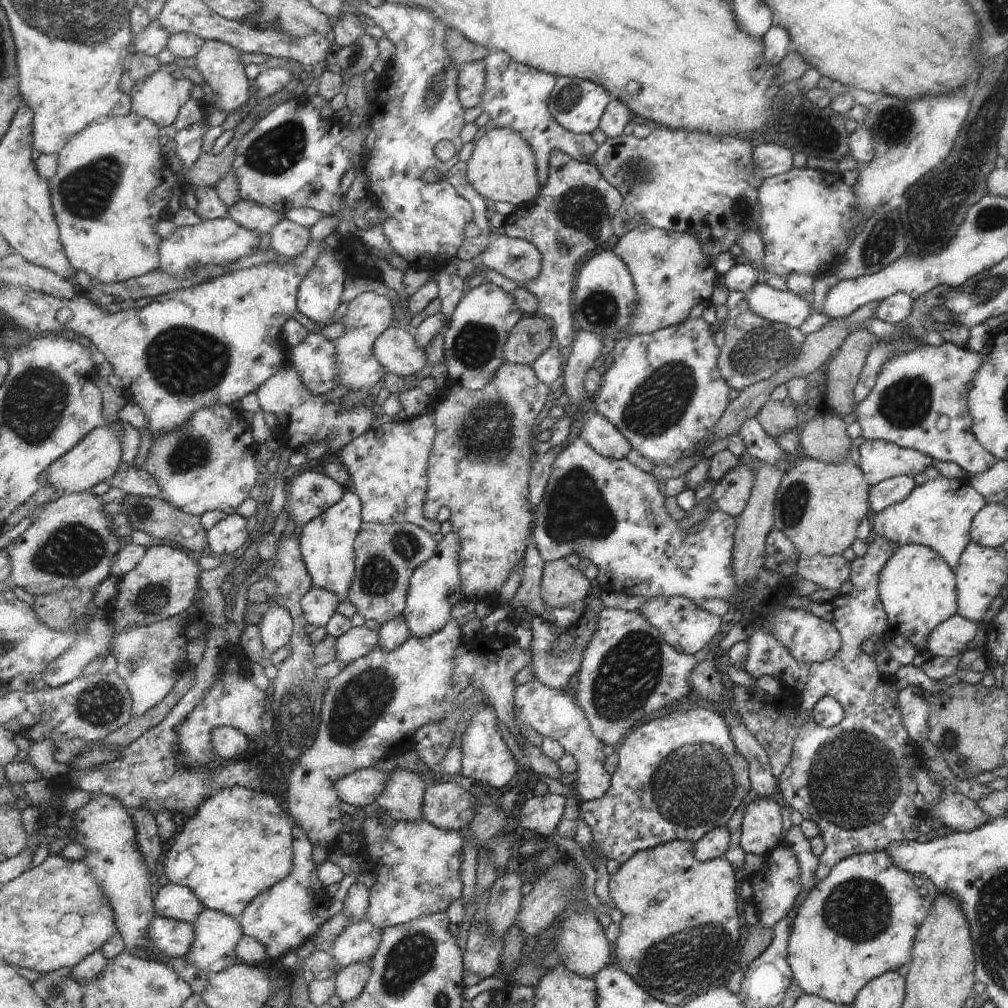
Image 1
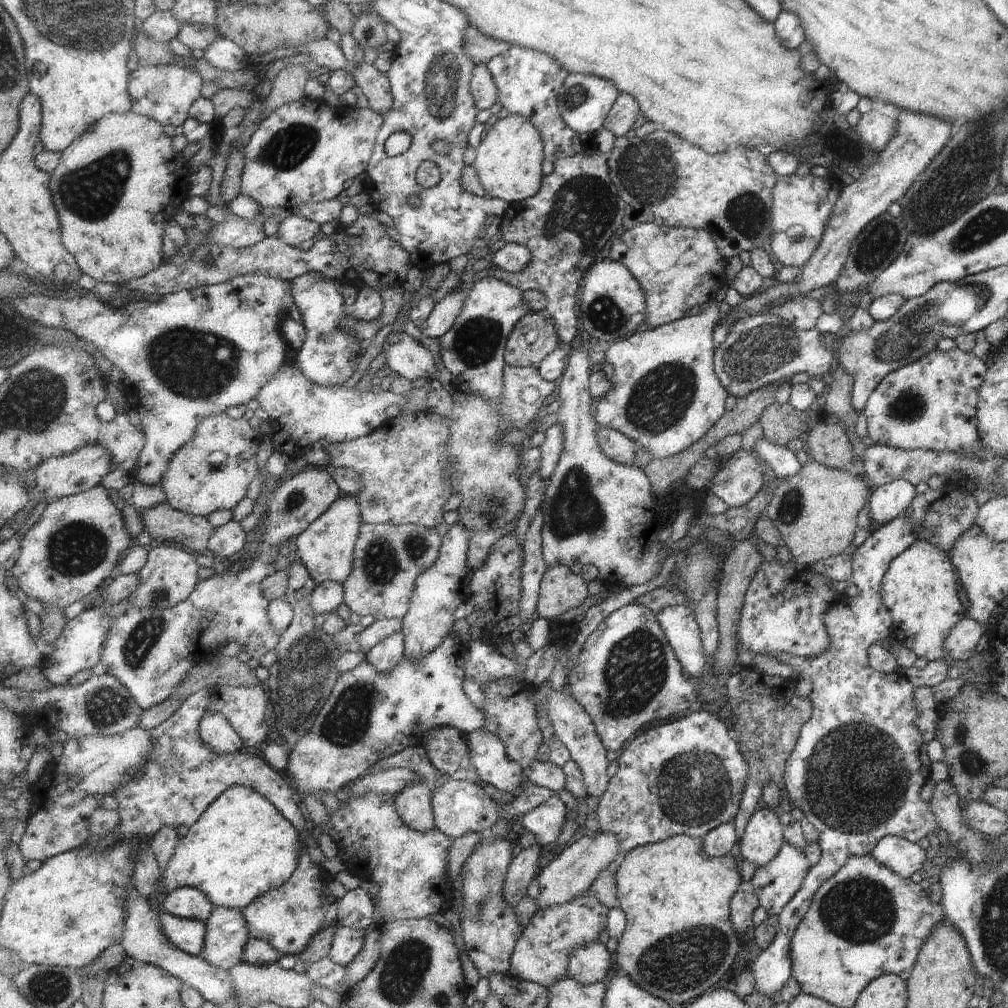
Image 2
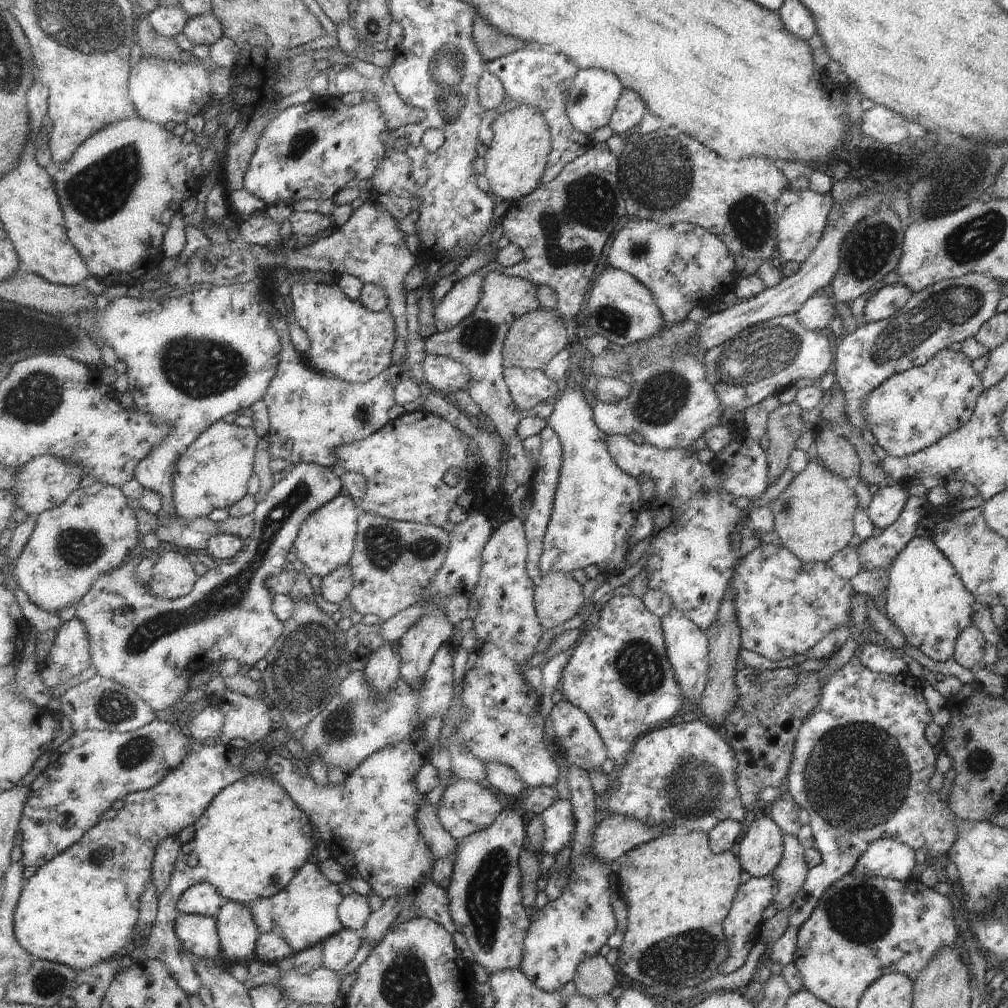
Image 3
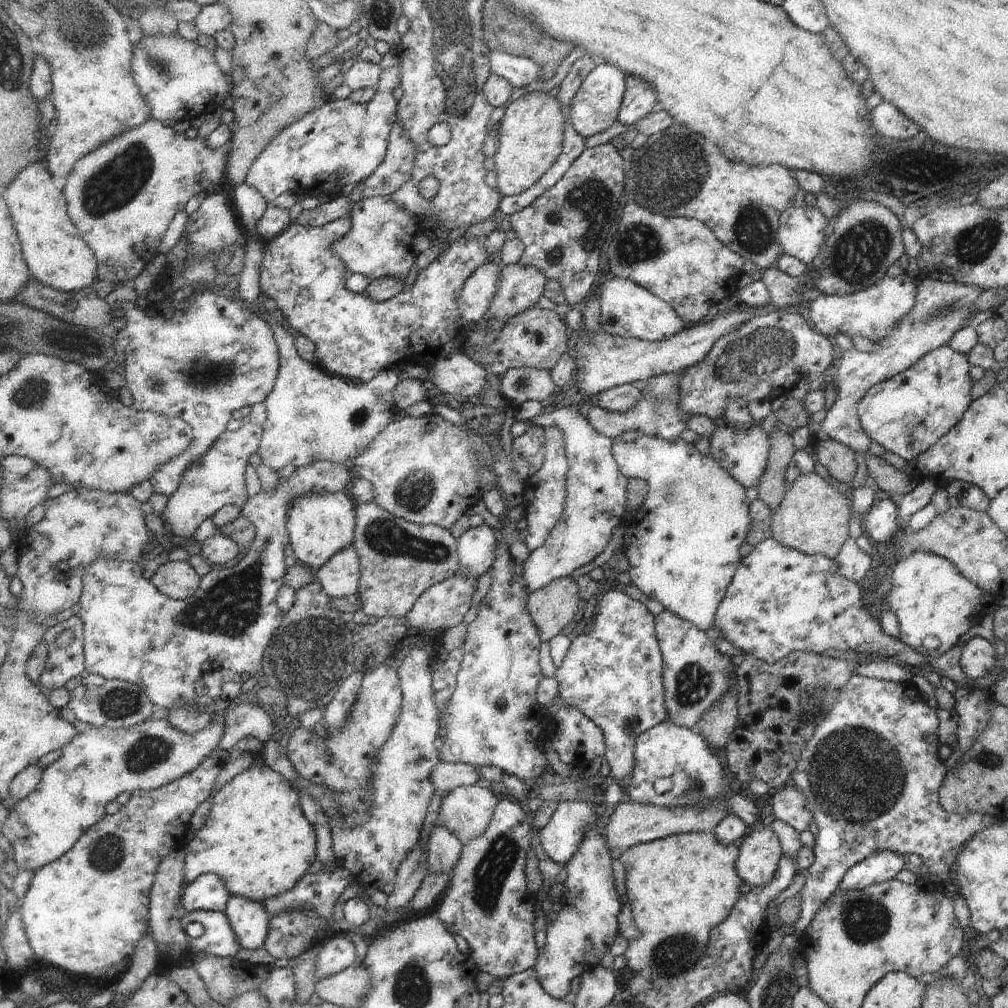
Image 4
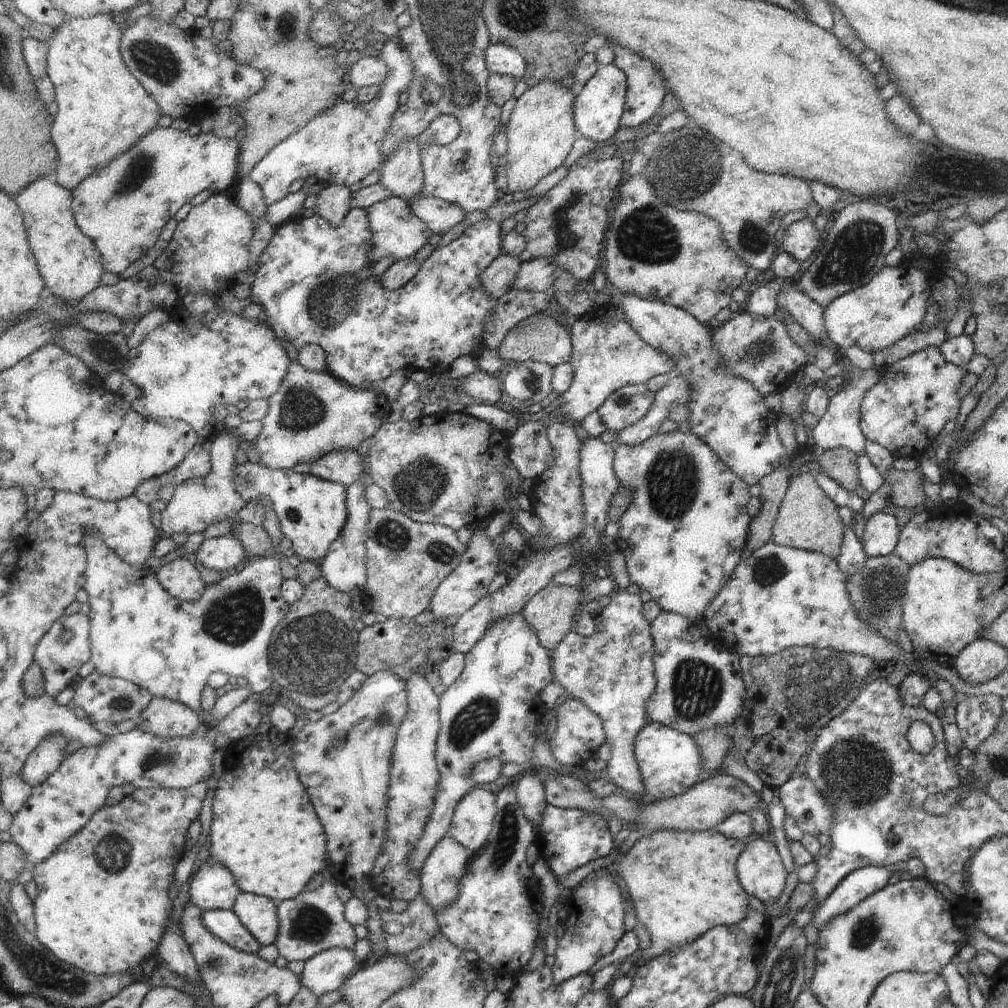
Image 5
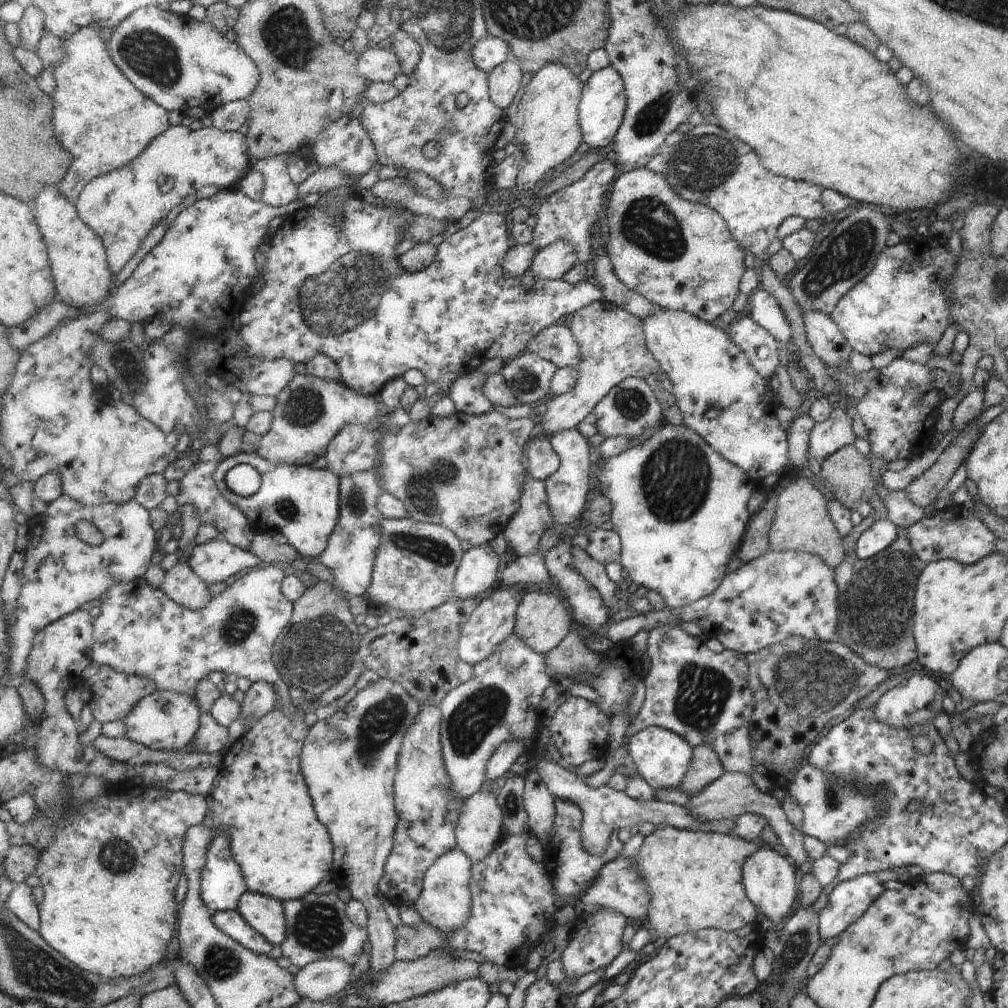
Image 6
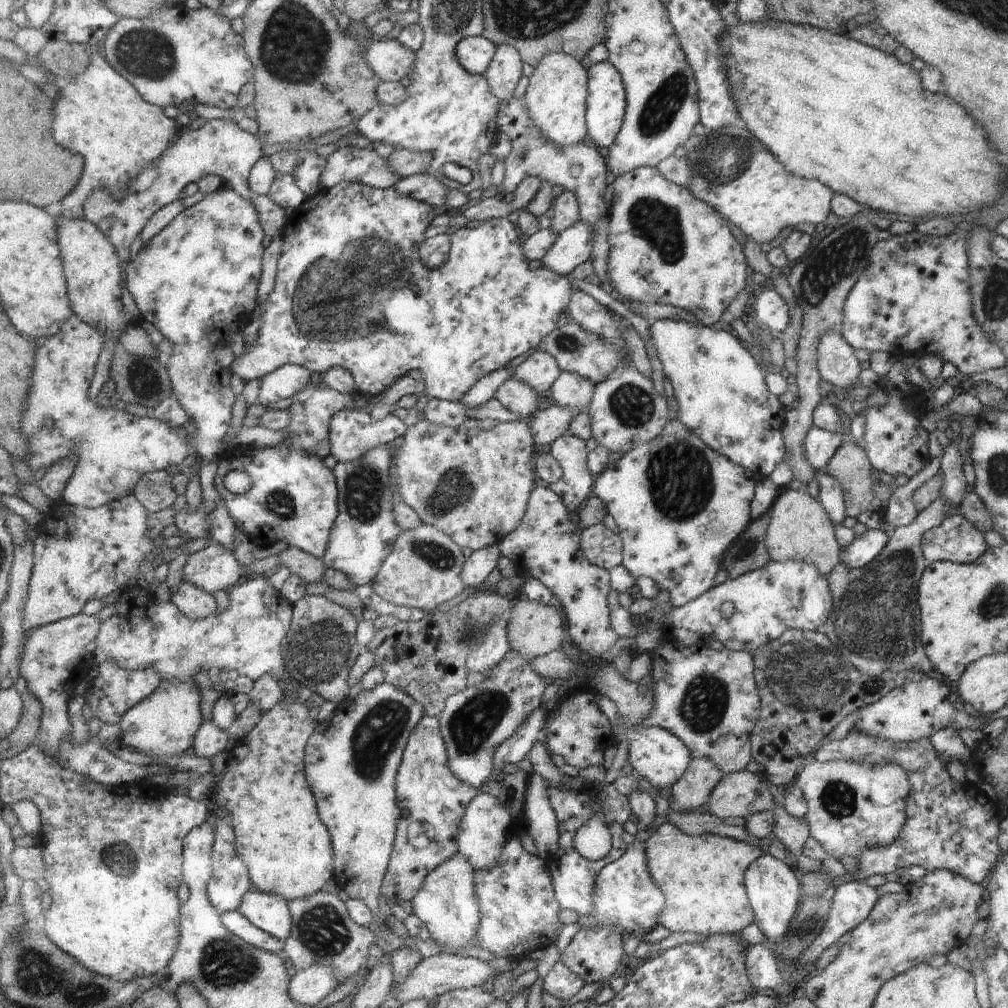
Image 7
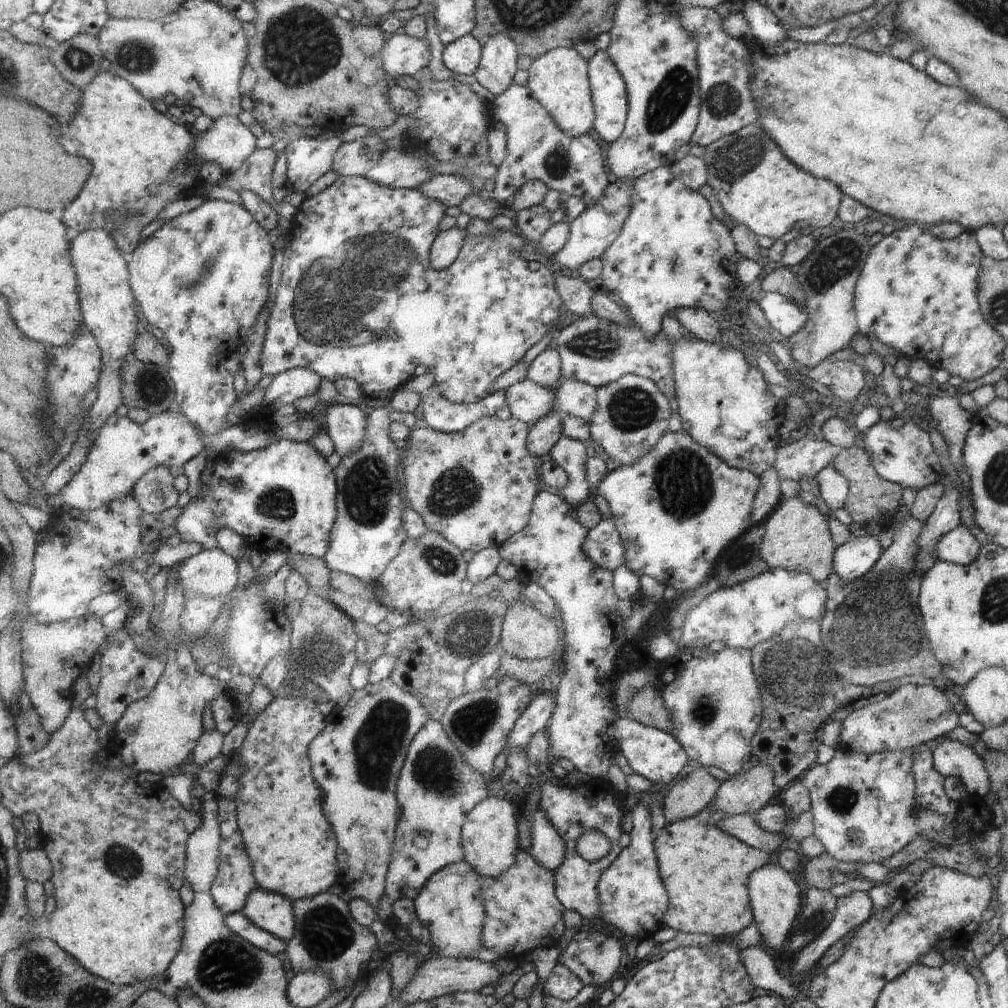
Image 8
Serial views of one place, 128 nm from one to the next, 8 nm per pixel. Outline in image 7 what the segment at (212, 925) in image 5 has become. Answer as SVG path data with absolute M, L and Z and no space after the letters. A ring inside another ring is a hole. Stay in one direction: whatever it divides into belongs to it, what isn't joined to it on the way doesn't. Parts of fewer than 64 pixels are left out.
M239 910L225 912L220 918L228 932L235 934L250 946L275 955L285 949L285 942L254 926Z

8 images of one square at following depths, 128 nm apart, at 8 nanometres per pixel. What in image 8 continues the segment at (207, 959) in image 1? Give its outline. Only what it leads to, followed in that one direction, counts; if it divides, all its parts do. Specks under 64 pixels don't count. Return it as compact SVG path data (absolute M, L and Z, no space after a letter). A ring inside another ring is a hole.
M258 888L248 896L242 910L263 930L290 941L296 933L296 912L289 897Z

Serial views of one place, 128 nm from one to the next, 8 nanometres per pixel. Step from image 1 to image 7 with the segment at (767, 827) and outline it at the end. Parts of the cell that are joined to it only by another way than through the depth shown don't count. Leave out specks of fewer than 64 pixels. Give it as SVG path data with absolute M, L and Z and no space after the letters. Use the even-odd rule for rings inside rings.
M762 855L745 870L744 890L748 892L748 902L755 916L755 926L769 943L777 944L785 934L789 920L794 916L798 898L803 895L797 871L791 870L789 866L770 855Z

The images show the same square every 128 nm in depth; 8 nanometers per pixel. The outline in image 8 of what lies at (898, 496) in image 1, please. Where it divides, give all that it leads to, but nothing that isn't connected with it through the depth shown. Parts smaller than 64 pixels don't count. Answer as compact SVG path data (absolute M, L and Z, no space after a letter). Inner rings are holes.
M873 533L855 537L835 548L829 576L837 574L839 580L853 582L871 570L881 553Z

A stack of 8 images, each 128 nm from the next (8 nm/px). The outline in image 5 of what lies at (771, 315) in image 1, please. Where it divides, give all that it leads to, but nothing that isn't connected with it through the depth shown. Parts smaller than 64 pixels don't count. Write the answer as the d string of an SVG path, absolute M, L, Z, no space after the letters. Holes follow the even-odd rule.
M909 258L897 266L884 265L869 282L838 296L822 308L823 328L828 341L841 349L857 346L863 352L871 353L888 348L904 336L920 330L931 283L929 276Z

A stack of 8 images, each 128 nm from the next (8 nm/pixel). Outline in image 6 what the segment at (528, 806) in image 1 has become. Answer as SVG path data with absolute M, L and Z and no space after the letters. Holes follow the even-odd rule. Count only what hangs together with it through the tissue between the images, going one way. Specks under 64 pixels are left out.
M555 799L556 816L554 819L555 835L550 840L549 846L544 849L545 869L549 872L549 877L553 880L553 887L556 893L569 904L574 904L577 899L581 900L580 893L590 889L593 880L600 875L605 864L615 861L617 856L623 852L623 842L619 840L619 834L614 832L610 839L609 847L603 855L593 855L584 847L582 827L584 826L584 815L576 806L565 800Z

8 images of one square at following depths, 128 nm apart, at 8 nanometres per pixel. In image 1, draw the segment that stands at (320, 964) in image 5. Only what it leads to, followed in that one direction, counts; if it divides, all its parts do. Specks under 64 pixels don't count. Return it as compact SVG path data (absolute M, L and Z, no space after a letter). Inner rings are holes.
M361 921L345 929L334 942L331 954L342 968L371 962L379 952L383 932L384 929L375 926L371 921Z

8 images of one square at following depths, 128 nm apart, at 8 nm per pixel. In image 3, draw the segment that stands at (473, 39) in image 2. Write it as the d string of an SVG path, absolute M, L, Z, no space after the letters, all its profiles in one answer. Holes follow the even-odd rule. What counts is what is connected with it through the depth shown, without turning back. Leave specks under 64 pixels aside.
M483 16L475 17L474 40L481 54L489 61L504 57L525 48L538 48L539 46L517 36L501 32L497 26L491 26Z

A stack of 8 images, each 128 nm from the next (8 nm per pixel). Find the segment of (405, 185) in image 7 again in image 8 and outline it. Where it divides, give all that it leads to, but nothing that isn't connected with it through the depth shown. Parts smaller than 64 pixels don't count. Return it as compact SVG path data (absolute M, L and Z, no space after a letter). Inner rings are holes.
M441 173L433 176L423 186L419 186L419 189L429 194L429 198L439 200L441 204L445 204L447 207L460 207L467 196L477 194L475 188L467 180L463 180L461 175L442 175Z

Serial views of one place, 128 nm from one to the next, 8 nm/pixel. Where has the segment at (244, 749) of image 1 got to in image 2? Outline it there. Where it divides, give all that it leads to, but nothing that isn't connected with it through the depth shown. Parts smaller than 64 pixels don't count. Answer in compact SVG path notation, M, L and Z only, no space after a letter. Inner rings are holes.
M220 713L207 714L200 723L200 736L209 748L215 752L230 754L241 751L243 740L235 728Z

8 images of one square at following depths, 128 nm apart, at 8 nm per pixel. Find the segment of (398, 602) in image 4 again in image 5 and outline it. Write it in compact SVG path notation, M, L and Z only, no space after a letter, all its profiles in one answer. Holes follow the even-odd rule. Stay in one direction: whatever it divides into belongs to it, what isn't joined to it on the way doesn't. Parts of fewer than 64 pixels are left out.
M373 509L370 518L365 542L368 581L362 598L373 612L383 614L387 619L411 620L429 609L435 590L464 560L467 546L461 544L461 540L457 538L457 531L452 528L441 524L415 522L395 509Z

